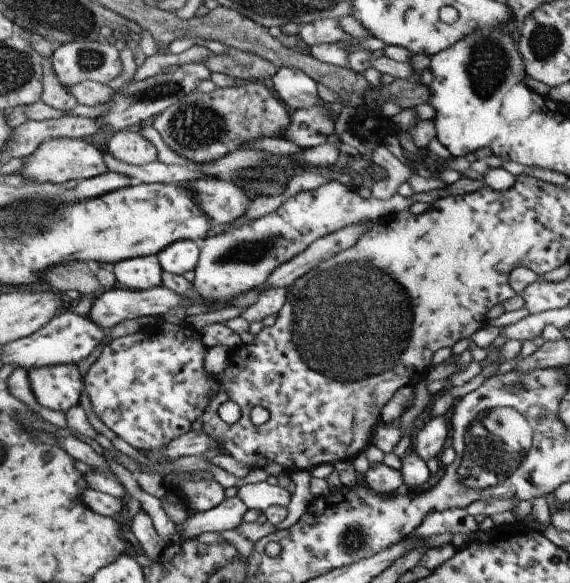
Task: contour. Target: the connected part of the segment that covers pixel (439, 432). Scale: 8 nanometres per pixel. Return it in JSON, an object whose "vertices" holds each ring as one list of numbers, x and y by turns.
{"vertices":[[445,418,425,419,414,436,415,452,426,463,442,455,449,428]]}

